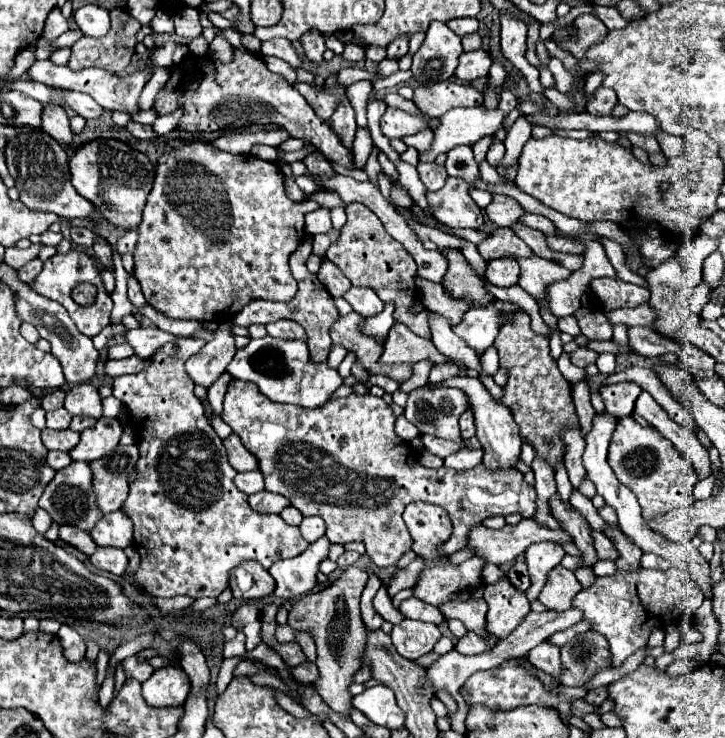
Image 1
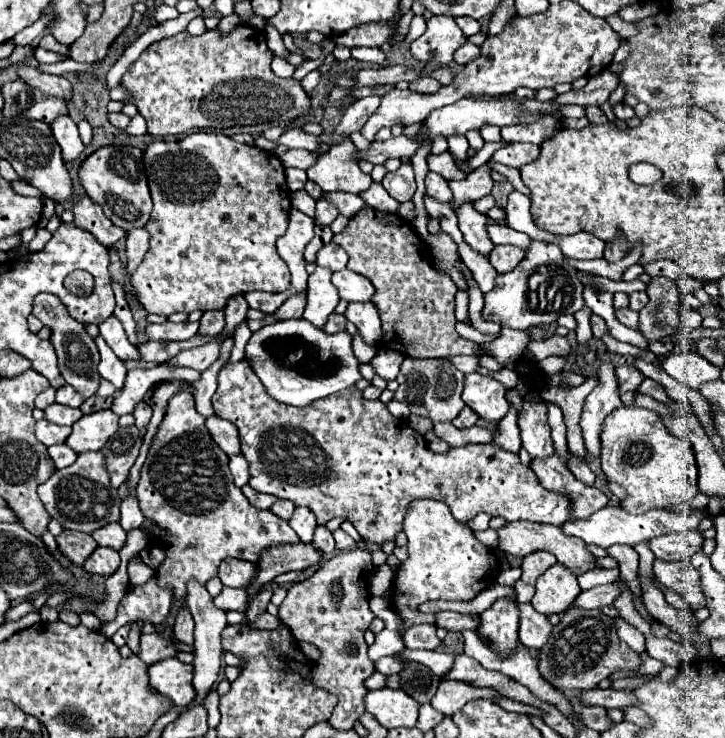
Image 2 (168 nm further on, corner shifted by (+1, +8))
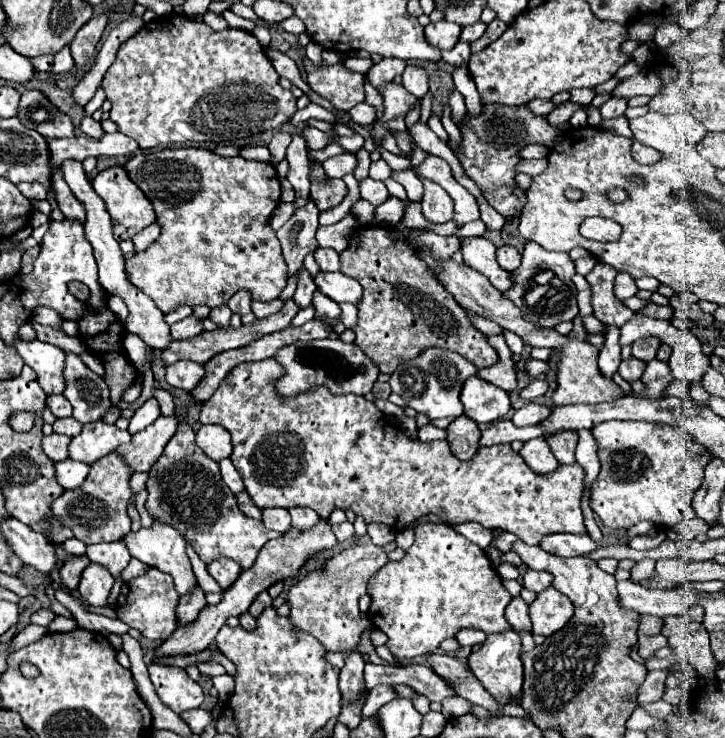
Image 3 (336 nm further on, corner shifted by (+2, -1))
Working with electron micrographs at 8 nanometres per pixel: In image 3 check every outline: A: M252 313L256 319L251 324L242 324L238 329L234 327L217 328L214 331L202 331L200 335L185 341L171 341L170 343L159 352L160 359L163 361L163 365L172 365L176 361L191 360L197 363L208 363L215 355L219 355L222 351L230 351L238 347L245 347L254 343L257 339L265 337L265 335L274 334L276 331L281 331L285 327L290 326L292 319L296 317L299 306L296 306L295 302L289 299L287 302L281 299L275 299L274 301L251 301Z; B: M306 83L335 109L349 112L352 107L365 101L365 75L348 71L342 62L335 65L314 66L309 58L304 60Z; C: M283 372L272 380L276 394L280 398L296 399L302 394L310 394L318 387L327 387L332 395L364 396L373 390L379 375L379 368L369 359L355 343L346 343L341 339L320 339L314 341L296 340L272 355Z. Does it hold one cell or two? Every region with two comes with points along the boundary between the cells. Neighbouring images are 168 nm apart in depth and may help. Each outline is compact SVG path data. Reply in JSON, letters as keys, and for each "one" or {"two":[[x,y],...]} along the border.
{"A":{"two":[[286,302],[276,312],[262,318],[256,318]]},"B":"one","C":"one"}

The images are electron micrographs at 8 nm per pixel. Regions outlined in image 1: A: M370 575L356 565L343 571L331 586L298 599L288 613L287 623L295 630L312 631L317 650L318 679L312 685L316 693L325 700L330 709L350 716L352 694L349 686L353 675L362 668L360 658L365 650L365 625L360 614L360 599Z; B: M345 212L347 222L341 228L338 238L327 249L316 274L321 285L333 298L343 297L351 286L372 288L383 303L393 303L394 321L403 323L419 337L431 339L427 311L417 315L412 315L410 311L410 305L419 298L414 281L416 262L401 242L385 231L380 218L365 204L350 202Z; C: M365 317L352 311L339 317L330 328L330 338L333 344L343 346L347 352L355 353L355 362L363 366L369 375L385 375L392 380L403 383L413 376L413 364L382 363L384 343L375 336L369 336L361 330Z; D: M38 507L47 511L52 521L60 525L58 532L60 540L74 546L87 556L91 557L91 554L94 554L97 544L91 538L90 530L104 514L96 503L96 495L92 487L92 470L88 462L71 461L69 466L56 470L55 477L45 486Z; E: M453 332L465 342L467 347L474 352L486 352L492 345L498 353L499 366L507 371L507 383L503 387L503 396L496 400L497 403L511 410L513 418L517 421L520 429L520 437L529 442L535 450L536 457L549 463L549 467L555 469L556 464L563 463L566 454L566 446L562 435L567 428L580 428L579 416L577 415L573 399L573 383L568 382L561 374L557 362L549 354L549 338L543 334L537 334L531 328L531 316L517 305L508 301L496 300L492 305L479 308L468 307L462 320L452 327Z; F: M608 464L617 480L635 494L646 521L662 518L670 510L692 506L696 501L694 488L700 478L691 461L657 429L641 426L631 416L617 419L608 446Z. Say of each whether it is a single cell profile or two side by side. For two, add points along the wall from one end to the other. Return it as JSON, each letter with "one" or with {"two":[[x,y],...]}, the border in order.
{"A":"one","B":{"two":[[325,257],[338,267],[352,285]]},"C":"one","D":{"two":[[60,525],[75,525],[89,532]]},"E":{"two":[[520,309],[503,312],[500,315],[501,323],[492,345]]},"F":"one"}

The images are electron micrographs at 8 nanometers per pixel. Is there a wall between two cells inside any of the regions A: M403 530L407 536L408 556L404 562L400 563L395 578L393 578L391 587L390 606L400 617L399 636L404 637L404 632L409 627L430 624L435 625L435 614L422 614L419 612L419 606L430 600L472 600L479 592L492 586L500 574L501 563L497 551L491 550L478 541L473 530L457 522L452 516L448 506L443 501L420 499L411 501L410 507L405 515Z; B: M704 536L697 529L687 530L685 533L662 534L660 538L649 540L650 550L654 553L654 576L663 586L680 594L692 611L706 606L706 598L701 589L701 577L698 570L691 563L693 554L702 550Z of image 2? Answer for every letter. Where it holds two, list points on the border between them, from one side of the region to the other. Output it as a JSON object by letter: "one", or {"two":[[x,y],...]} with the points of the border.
{"A":"one","B":{"two":[[656,559],[673,560],[690,561]]}}

